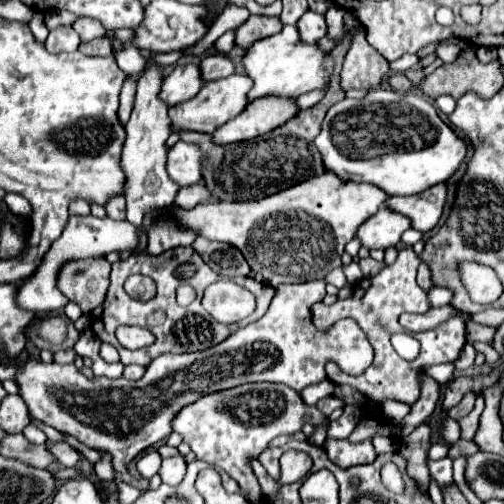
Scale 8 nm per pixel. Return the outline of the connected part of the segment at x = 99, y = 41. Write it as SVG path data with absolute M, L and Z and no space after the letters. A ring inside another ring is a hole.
M107 35L96 38L88 43L82 43L79 50L87 56L101 56L106 57L111 54L111 41Z

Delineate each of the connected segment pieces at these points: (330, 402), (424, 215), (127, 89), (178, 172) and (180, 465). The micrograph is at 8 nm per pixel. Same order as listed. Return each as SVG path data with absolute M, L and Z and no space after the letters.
M328 395L328 397L324 397L324 399L320 399L318 403L316 403L316 407L328 417L336 407L342 407L342 401L338 401L336 397L332 397L332 395Z
M438 183L432 189L426 189L410 197L388 197L386 207L410 217L410 221L414 221L412 229L426 233L438 223L444 199L446 199L446 185Z
M126 81L120 93L120 107L118 107L118 119L122 121L122 125L128 121L130 113L132 113L132 105L134 105L134 93L136 93L136 83L134 81Z
M178 141L170 151L168 151L168 163L166 163L166 171L170 173L170 177L174 177L174 181L178 181L178 185L192 185L196 181L200 181L200 163L202 163L204 155L200 153L200 149L192 143L184 143Z
M176 455L176 457L168 457L162 461L162 467L160 467L160 477L162 477L162 483L168 483L168 485L178 485L182 481L186 473L186 463L184 463L184 457Z

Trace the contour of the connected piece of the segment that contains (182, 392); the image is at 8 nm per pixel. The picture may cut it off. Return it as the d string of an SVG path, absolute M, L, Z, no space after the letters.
M324 281L278 285L274 301L262 319L238 329L226 341L206 351L160 355L148 365L146 375L138 381L96 375L88 379L74 365L28 359L16 375L20 397L24 399L30 415L38 421L74 435L88 447L112 453L114 469L122 475L122 481L146 491L150 481L132 477L128 473L128 464L146 447L152 447L156 439L168 437L172 433L170 421L178 409L198 397L256 381L284 383L294 391L302 391L304 387L326 379L324 365L328 361L334 361L350 375L360 375L366 367L370 367L372 345L354 321L338 321L326 331L320 331L312 323L310 307L322 301L324 295Z

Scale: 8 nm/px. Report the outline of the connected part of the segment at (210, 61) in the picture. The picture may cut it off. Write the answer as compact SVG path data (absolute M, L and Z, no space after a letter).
M222 53L206 55L200 61L200 67L202 67L202 81L204 83L214 81L214 79L222 79L222 77L228 77L228 75L234 73L232 61L226 55L222 55Z

